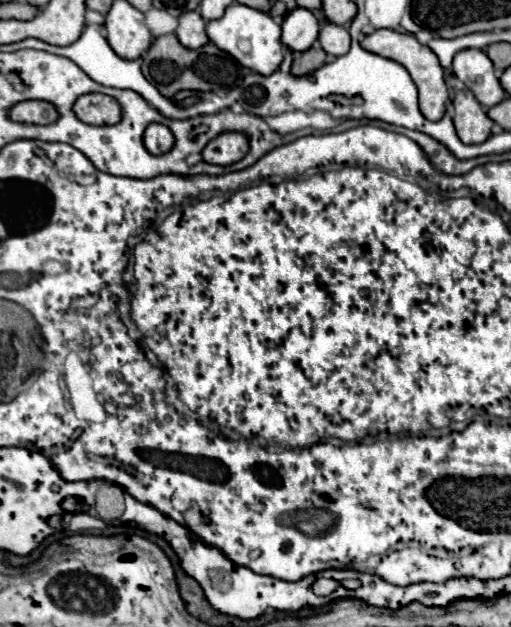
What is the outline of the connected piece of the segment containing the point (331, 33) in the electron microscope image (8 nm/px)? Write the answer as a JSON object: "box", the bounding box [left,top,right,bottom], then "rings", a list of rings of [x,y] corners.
{"box":[318,23,350,57],"rings":[[[324,23],[320,29],[318,41],[322,49],[334,57],[348,53],[350,49],[350,33],[342,25],[336,25],[336,23]]]}

